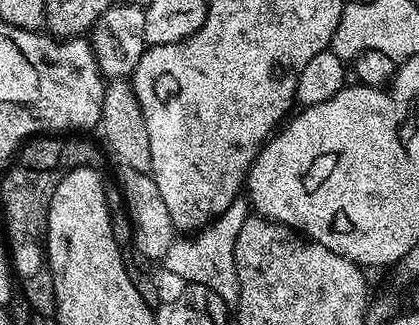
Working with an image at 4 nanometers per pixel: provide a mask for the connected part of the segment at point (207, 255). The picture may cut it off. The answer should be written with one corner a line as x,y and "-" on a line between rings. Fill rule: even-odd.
240,196
224,214
220,214
215,221
208,222
202,230
176,240
169,248
167,255
162,258
161,266
164,266
169,273
184,278
182,280
184,283
204,286
224,296
238,295
239,281
235,263
235,245
243,223
248,217
248,199

